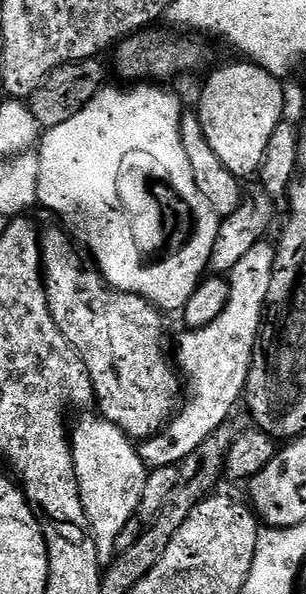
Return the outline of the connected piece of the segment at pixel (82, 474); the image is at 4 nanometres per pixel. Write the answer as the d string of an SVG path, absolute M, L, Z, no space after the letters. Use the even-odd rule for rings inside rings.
M102 417L94 418L83 419L76 427L74 424L69 438L81 505L85 505L85 517L89 517L99 565L106 569L115 560L115 542L121 529L125 529L130 519L136 518L149 468L143 464L136 444L120 427Z

